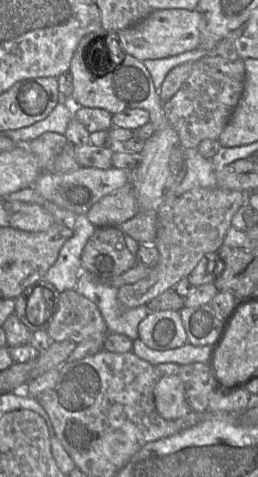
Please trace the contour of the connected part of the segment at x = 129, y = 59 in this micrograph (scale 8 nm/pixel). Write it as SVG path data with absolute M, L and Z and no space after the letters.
M108 32L106 36L98 37L96 44L93 45L93 46L91 46L90 48L89 48L88 46L86 46L86 44L87 44L89 41L91 41L92 39L95 38L95 34L94 34L94 33L89 33L89 34L87 34L87 35L84 36L84 37L80 40L80 42L78 43L77 48L76 48L76 50L75 50L75 52L74 52L73 57L72 57L71 64L70 64L70 69L69 69L69 72L71 73L71 75L72 75L72 77L73 77L73 93L72 93L72 98L76 101L76 103L77 103L78 105L80 105L80 106L82 106L82 107L104 109L104 110L107 110L107 111L108 111L110 114L112 114L112 115L114 115L114 114L116 114L116 113L121 113L121 112L123 112L123 111L125 111L125 110L130 110L130 109L144 109L144 110L146 110L146 111L149 112L150 122L151 122L152 125L153 125L154 131L162 130L166 125L168 125L167 122L166 122L165 116L164 116L164 112L163 112L163 103L164 103L164 102L161 100L161 98L160 98L160 96L159 96L159 94L158 94L158 91L156 90L156 88L155 88L155 86L154 86L153 79L152 79L149 71L147 70L147 68L144 66L144 64L143 64L142 61L139 61L138 59L134 58L132 55L128 54L128 53L124 50L124 52L125 52L125 57L124 57L122 63L120 63L119 65L116 65L115 67L113 67L113 68L111 68L111 69L109 69L109 70L105 70L103 74L101 74L102 71L100 71L100 72L98 73L98 71L96 70L96 64L92 64L92 65L91 65L91 60L92 60L92 58L93 58L93 51L95 50L96 46L97 46L98 44L100 44L100 42L108 42L108 41L107 41L107 36L108 36L109 33L112 33L112 32Z

